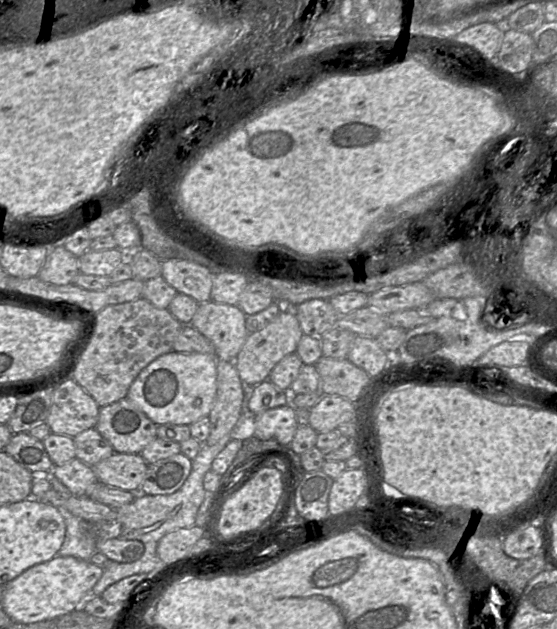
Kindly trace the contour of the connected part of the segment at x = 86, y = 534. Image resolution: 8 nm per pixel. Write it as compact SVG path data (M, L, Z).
M58 507L58 509L64 518L66 533L57 556L72 556L90 561L96 553L96 538L93 535L93 526L71 514L64 507Z

